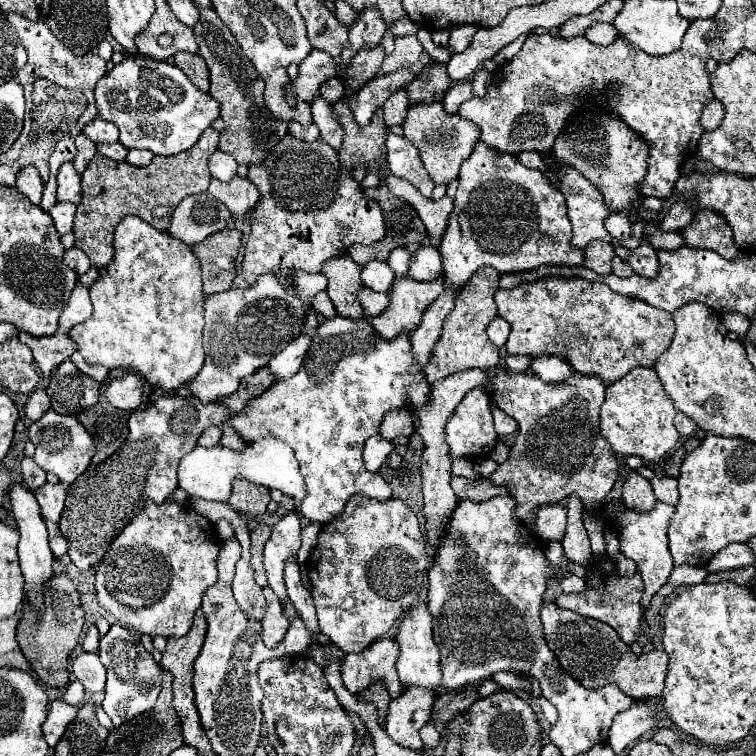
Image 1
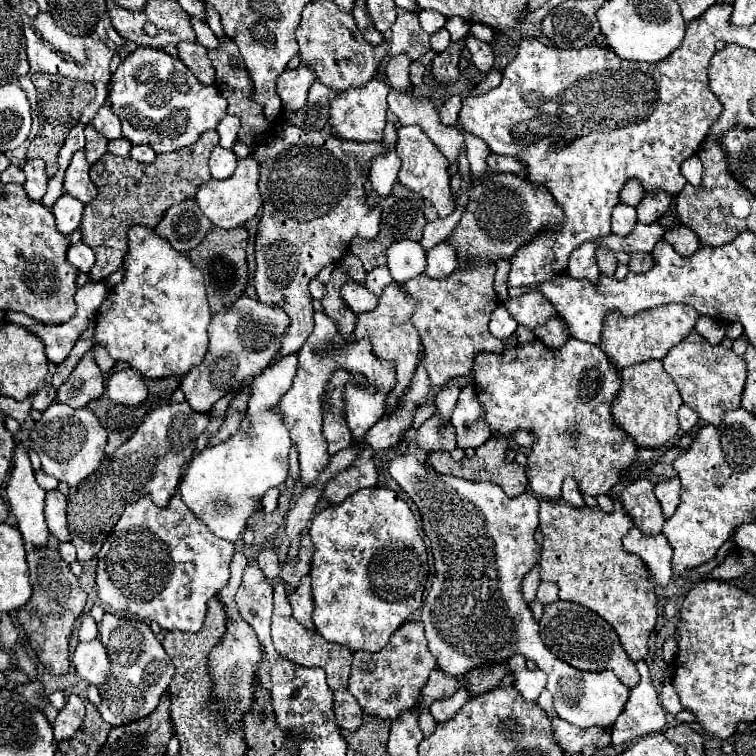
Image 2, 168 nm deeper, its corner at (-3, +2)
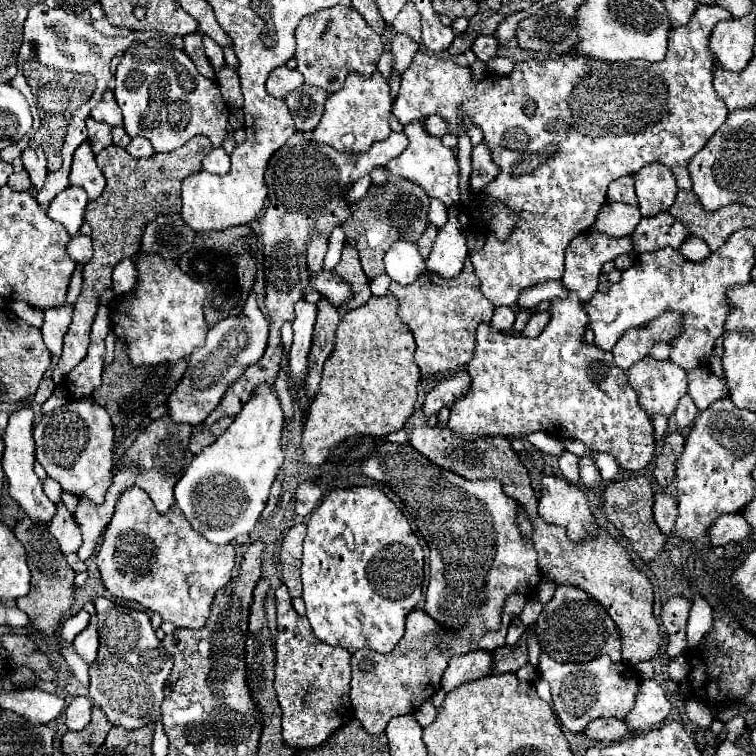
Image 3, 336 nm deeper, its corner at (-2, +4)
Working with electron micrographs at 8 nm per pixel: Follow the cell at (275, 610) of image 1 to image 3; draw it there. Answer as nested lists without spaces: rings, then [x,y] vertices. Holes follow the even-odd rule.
[[[281,584],[275,590],[275,598],[277,598],[277,640],[275,640],[275,656],[277,656],[277,664],[275,664],[275,692],[277,692],[277,700],[281,704],[283,710],[283,738],[291,748],[317,748],[319,744],[323,744],[331,732],[339,730],[341,726],[345,726],[347,722],[351,722],[353,716],[353,706],[351,706],[351,698],[349,698],[349,680],[351,680],[351,668],[349,668],[349,660],[351,654],[345,648],[339,646],[329,646],[325,642],[321,642],[309,626],[309,620],[299,616],[293,610],[291,604],[291,596],[287,592],[287,586]]]

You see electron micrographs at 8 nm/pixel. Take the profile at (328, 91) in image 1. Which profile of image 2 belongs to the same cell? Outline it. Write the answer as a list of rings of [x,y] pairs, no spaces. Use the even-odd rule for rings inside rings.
[[[314,82],[308,92],[308,102],[304,110],[288,112],[288,122],[294,126],[300,126],[302,130],[324,130],[328,124],[328,112],[330,112],[330,100],[336,98],[336,90]]]

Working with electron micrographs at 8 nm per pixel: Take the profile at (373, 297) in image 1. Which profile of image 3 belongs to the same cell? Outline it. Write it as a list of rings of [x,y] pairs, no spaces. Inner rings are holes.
[[[309,270],[309,282],[323,298],[327,298],[337,308],[339,304],[343,304],[343,300],[349,300],[351,296],[351,290],[347,288],[347,284],[343,284],[343,280],[339,280],[335,274],[323,278],[323,270],[319,270],[317,274],[311,274]]]

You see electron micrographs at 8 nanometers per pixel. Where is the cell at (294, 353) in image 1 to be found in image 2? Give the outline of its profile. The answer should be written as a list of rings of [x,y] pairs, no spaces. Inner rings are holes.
[[[298,354],[278,356],[260,376],[252,380],[252,398],[248,402],[246,418],[240,424],[240,430],[226,442],[218,446],[204,448],[196,454],[182,476],[180,496],[186,506],[194,510],[194,514],[218,536],[228,542],[236,542],[244,528],[248,526],[248,518],[254,514],[256,500],[266,494],[266,490],[280,486],[286,482],[290,464],[290,434],[282,426],[280,414],[274,406],[280,402],[282,394],[292,388],[294,376],[298,368]]]

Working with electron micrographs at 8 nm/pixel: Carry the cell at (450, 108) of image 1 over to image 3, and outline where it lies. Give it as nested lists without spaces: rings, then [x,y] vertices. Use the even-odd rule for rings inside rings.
[[[429,116],[427,120],[423,120],[423,128],[425,128],[425,132],[427,134],[431,134],[431,136],[437,136],[437,138],[441,138],[445,132],[447,132],[447,124],[445,124],[445,120],[441,118],[441,116]]]

